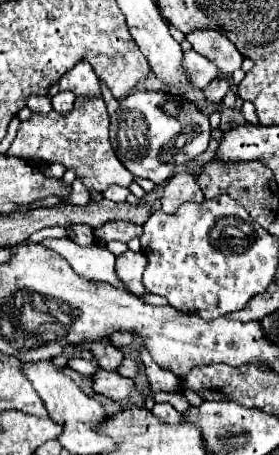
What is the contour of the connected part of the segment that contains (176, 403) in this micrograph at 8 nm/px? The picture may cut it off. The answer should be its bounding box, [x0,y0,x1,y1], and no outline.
[155,391,191,413]

